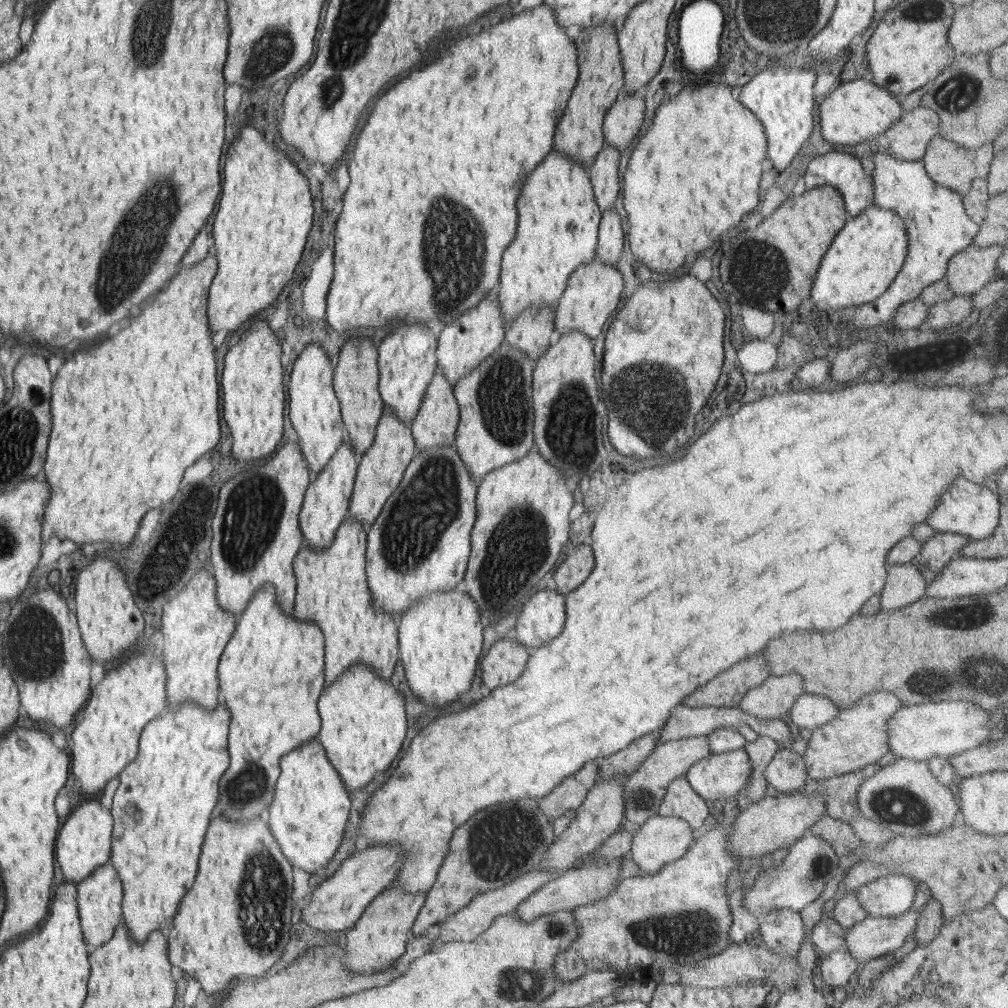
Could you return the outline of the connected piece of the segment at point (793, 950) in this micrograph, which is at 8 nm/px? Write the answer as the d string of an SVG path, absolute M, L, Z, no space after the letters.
M776 909L760 917L760 936L764 944L781 957L796 955L804 940L803 926L800 912Z

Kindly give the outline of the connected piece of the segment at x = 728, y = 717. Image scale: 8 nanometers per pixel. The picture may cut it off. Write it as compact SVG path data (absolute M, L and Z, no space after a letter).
M676 706L670 713L670 719L664 723L658 737L659 744L670 740L706 735L721 727L738 728L746 720L740 708L714 708L714 706L685 707Z

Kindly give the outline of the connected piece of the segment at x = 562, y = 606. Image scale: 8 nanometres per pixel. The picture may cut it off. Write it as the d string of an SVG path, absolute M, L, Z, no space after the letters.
M549 587L523 604L511 636L528 648L536 648L558 636L565 622L566 597Z

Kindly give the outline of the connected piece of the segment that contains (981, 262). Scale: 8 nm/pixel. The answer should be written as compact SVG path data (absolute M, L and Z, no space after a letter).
M972 244L959 254L956 254L956 256L950 260L950 263L948 263L947 273L944 278L945 285L950 291L950 294L954 297L978 294L992 278L998 275L996 261L998 261L1003 254L1003 248L1004 245L990 245L983 249Z

